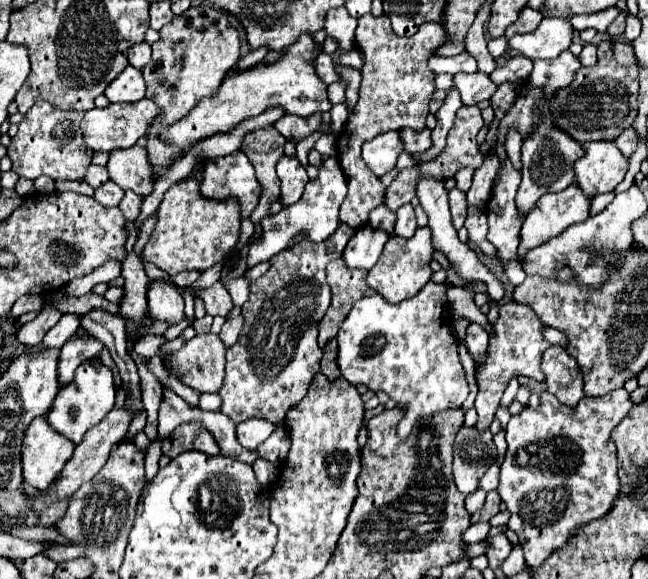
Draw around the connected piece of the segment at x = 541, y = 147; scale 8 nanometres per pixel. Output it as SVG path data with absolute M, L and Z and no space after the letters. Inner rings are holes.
M546 117L544 125L540 125L540 129L536 129L532 139L528 139L522 145L524 167L522 167L522 183L516 195L516 207L520 217L526 217L536 207L536 201L542 195L564 191L568 185L572 185L572 165L580 155L584 155L582 147L576 145L576 141L572 141L566 133L560 133L556 127L552 127L552 121L548 121Z

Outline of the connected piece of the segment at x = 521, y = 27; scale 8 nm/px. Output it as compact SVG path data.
M524 7L518 15L518 19L506 29L506 37L512 37L516 33L530 33L532 29L536 29L536 25L540 25L542 17L540 17L540 11L532 9L532 7Z

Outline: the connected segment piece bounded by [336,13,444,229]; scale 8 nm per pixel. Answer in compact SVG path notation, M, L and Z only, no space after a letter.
M368 13L358 19L356 45L364 55L360 99L354 105L356 109L348 115L346 129L336 137L338 161L348 183L348 195L340 207L340 221L348 223L352 229L360 229L360 225L368 223L370 211L384 203L386 193L380 177L370 173L370 169L364 165L360 147L378 133L404 127L422 131L426 127L424 121L428 115L428 103L434 93L434 73L428 69L426 61L430 57L430 51L442 43L444 29L440 29L440 23L424 23L412 37L398 37L392 31L386 15L374 17L372 13Z

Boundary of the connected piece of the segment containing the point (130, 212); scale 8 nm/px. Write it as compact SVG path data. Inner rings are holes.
M130 189L124 193L124 197L122 197L122 201L120 201L120 211L124 213L124 217L128 219L128 221L136 221L136 217L138 217L138 213L140 213L140 205L142 205L142 197L140 195L136 195L136 193L132 193Z

